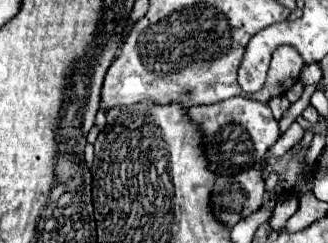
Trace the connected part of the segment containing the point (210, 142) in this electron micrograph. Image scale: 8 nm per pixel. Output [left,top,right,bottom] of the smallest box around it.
[187,97,281,175]

